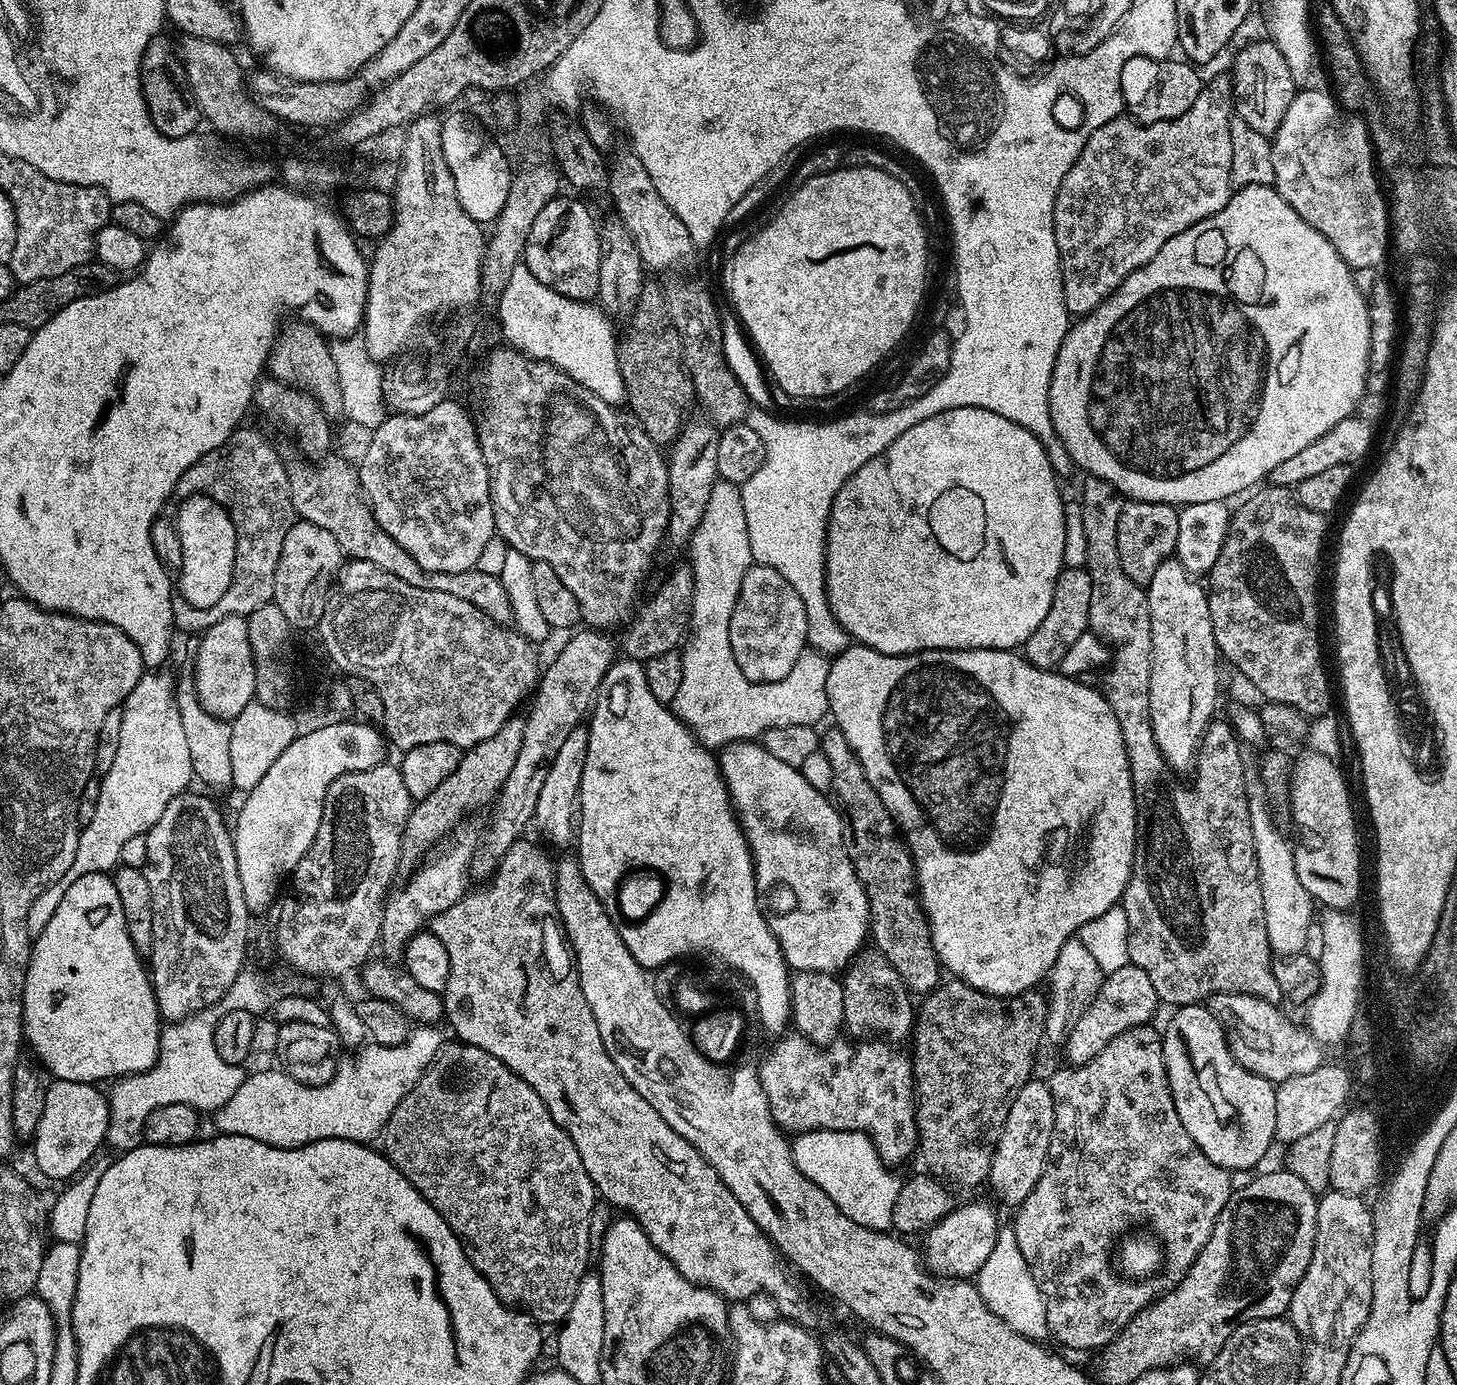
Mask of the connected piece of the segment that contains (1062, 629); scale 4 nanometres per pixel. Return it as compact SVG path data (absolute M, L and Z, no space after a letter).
M1064 567L1060 571L1058 582L1054 586L1054 598L1050 602L1050 610L1046 613L1046 618L1042 618L1038 630L1034 630L1034 634L1030 634L1030 638L1026 638L1026 642L1022 645L1024 659L1029 660L1035 668L1059 669L1066 650L1069 650L1078 638L1089 631L1091 589L1092 579L1087 567Z

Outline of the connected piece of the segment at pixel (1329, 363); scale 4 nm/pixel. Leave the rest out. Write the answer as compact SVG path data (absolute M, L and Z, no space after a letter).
M1255 184L1245 188L1236 188L1232 197L1226 202L1226 206L1218 214L1182 230L1150 262L1146 262L1138 270L1134 270L1114 290L1103 300L1100 305L1088 316L1079 317L1069 327L1064 343L1058 350L1058 358L1054 362L1054 374L1050 378L1050 418L1054 422L1054 430L1058 438L1067 448L1070 448L1070 458L1077 469L1081 468L1081 473L1097 476L1106 482L1110 482L1116 487L1121 497L1130 500L1141 500L1142 502L1162 502L1173 506L1183 506L1194 502L1214 502L1224 500L1228 496L1236 496L1239 492L1247 493L1255 489L1261 483L1260 479L1271 477L1274 466L1279 466L1281 462L1286 462L1286 458L1291 458L1293 454L1299 454L1304 447L1310 446L1310 442L1322 438L1330 426L1342 422L1342 418L1353 415L1357 411L1358 405L1364 398L1368 379L1368 355L1370 354L1370 318L1368 317L1368 304L1364 301L1364 296L1358 290L1358 286L1352 277L1353 269L1340 256L1338 250L1333 246L1318 230L1312 225L1308 225L1280 196L1275 187L1267 184Z

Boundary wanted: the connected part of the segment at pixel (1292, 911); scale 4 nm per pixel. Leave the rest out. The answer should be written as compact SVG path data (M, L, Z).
M1259 779L1247 781L1248 813L1250 826L1254 834L1254 850L1258 862L1258 874L1262 886L1262 906L1266 914L1266 934L1277 957L1298 955L1304 952L1308 939L1306 930L1314 923L1312 907L1314 901L1306 886L1298 882L1298 870L1293 845L1288 845L1285 833L1277 828L1275 819L1270 811L1270 801L1264 795L1264 785Z

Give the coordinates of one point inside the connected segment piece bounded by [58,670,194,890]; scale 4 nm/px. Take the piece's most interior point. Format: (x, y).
(152, 767)

